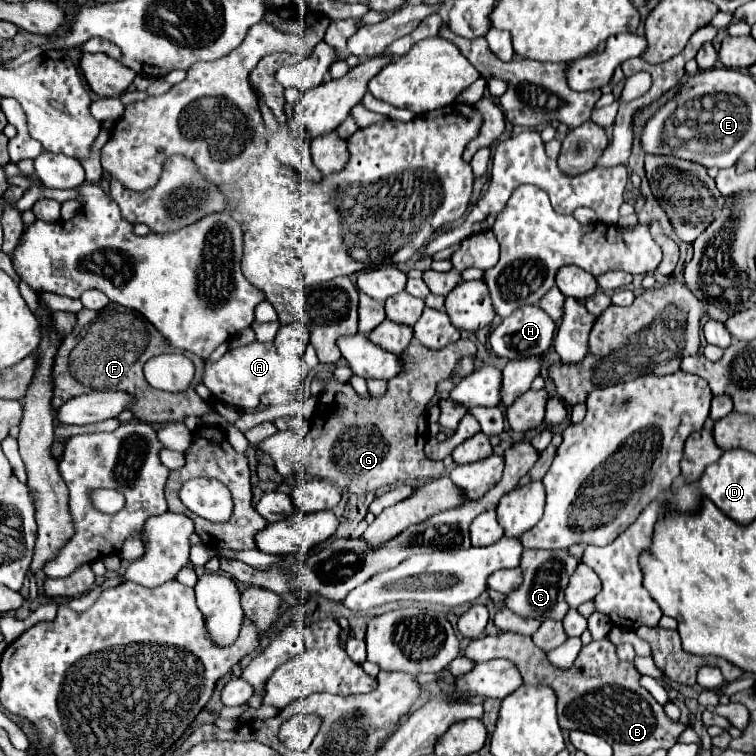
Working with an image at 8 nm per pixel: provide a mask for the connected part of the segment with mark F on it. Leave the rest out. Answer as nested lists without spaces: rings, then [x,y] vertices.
[[[110,304],[106,306],[106,310],[100,312],[84,308],[76,314],[76,324],[72,332],[62,340],[62,346],[54,360],[52,406],[58,408],[66,400],[92,390],[122,390],[132,396],[132,416],[140,422],[176,422],[184,420],[186,416],[204,416],[206,412],[210,412],[210,406],[194,392],[194,388],[202,382],[200,372],[194,374],[194,380],[184,392],[176,394],[156,390],[146,382],[142,366],[152,356],[164,352],[178,352],[190,356],[190,352],[182,352],[170,346],[154,326],[148,326],[148,322],[140,314],[124,306]]]

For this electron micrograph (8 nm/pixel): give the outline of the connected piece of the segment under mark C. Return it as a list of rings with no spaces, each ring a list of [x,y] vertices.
[[[524,550],[520,568],[524,570],[524,584],[508,594],[504,604],[498,604],[498,610],[510,608],[516,614],[526,614],[528,618],[538,620],[562,620],[568,612],[568,604],[564,600],[564,588],[568,586],[568,578],[576,570],[578,560],[568,550]]]

